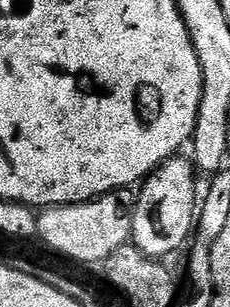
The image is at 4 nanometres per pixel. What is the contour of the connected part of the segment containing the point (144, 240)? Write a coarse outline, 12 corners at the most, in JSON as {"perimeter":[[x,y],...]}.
{"perimeter":[[188,156],[139,186],[132,244],[165,259],[195,232],[199,189]]}

